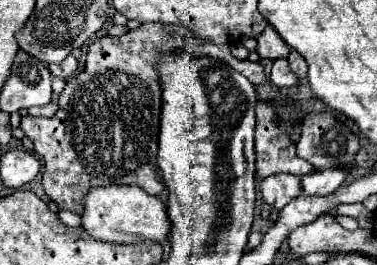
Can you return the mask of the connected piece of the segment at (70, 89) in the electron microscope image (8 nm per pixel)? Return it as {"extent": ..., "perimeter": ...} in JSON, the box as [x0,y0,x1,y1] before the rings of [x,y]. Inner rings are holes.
{"extent":[22,23,202,215],"perimeter":[[[144,23],[122,37],[104,35],[88,47],[84,71],[66,83],[58,113],[50,119],[22,117],[22,131],[34,143],[36,157],[44,159],[42,187],[60,211],[80,215],[90,189],[114,183],[136,185],[150,195],[164,191],[156,163],[162,89],[154,65],[158,53],[170,49],[202,55],[200,41],[180,25]]]}

